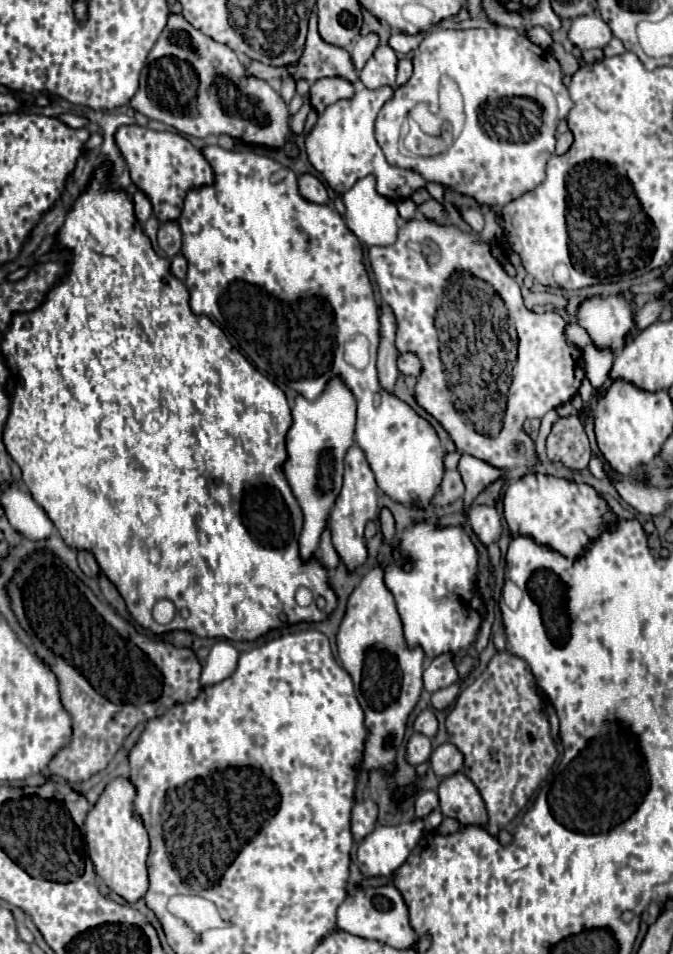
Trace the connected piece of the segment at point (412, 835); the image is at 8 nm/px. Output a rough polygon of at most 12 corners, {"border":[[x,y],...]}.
{"border":[[423,822],[377,826],[357,848],[363,876],[391,876]]}

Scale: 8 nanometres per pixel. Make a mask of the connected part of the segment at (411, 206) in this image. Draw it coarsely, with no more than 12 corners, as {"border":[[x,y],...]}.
{"border":[[403,200],[397,204],[399,216],[411,220],[417,212],[413,200]]}

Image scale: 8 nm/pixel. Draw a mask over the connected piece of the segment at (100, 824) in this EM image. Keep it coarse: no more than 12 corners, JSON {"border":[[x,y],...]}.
{"border":[[129,778],[85,818],[95,872],[127,902],[149,888],[149,836]]}

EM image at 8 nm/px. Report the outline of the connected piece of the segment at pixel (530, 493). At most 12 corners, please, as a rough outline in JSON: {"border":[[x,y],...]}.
{"border":[[527,474],[505,492],[513,536],[575,560],[615,520],[591,486]]}

